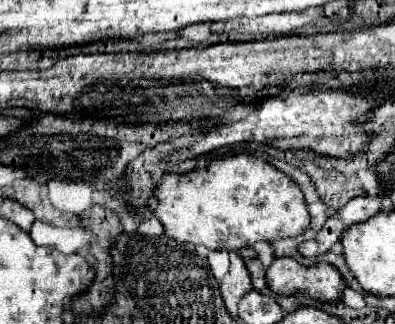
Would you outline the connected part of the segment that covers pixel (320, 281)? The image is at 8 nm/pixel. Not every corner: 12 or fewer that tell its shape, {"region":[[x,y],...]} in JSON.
{"region":[[277,258],[267,268],[275,294],[339,302],[347,288],[327,262]]}

